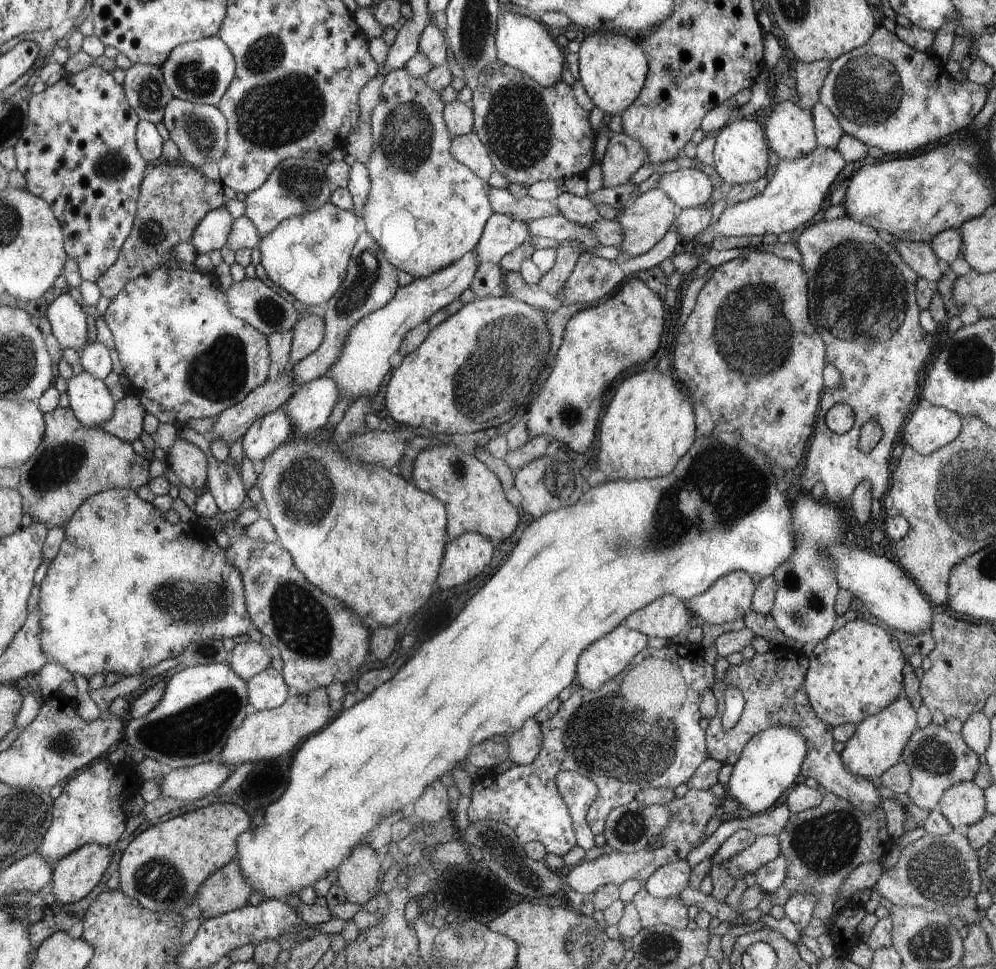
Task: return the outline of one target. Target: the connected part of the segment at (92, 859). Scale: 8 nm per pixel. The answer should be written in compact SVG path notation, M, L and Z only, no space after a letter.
M99 844L80 846L52 870L52 892L58 902L74 904L86 898L102 880L114 852Z

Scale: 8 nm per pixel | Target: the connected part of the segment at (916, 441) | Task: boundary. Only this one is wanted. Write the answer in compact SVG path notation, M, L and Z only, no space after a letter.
M921 398L916 410L908 416L903 442L921 455L932 454L951 443L960 434L961 426L959 414Z

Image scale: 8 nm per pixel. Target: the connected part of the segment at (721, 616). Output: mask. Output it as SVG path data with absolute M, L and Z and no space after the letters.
M734 571L724 575L706 592L690 599L688 604L702 622L718 626L729 624L743 619L751 610L756 587L747 572Z

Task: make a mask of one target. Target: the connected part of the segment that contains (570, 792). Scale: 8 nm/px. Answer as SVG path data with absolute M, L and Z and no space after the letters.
M560 771L556 776L556 786L560 796L563 796L564 804L570 809L579 846L585 851L594 848L595 834L587 823L586 816L598 798L596 783L576 771Z

